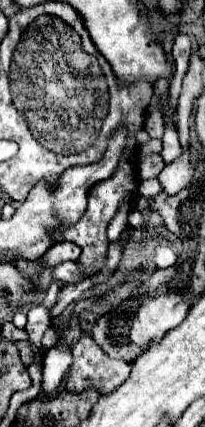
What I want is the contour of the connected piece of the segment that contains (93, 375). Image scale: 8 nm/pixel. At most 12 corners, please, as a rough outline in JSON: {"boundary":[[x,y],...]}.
{"boundary":[[85,333],[69,351],[65,389],[109,393],[131,373]]}

